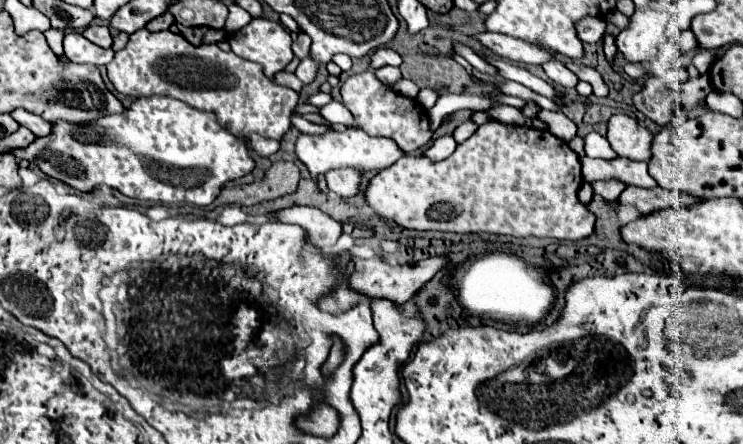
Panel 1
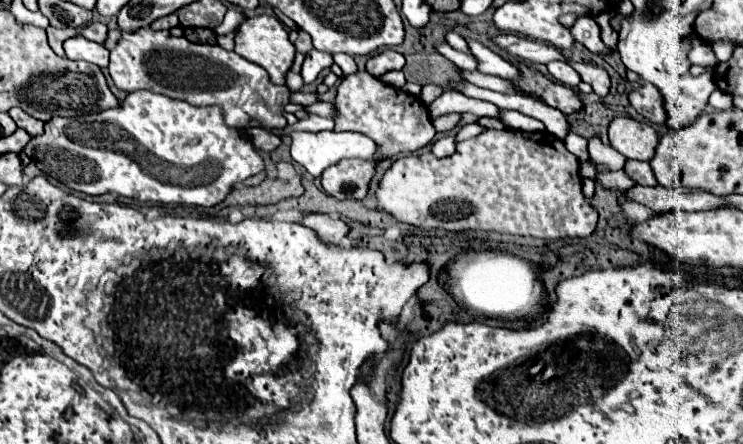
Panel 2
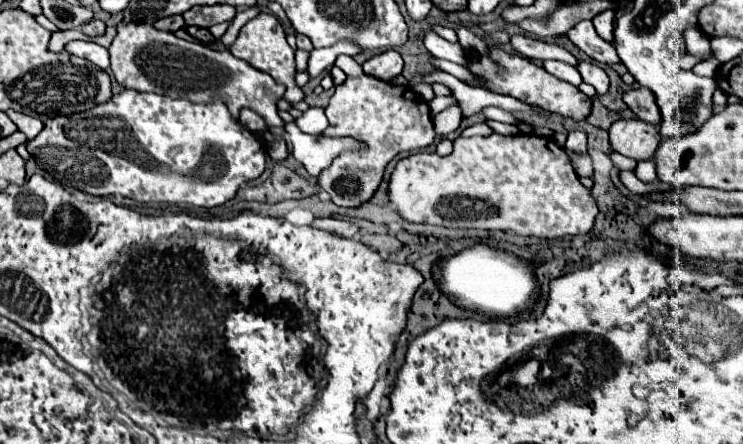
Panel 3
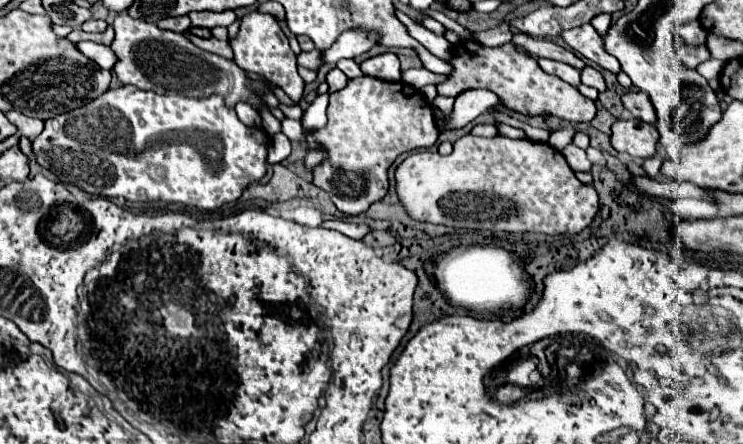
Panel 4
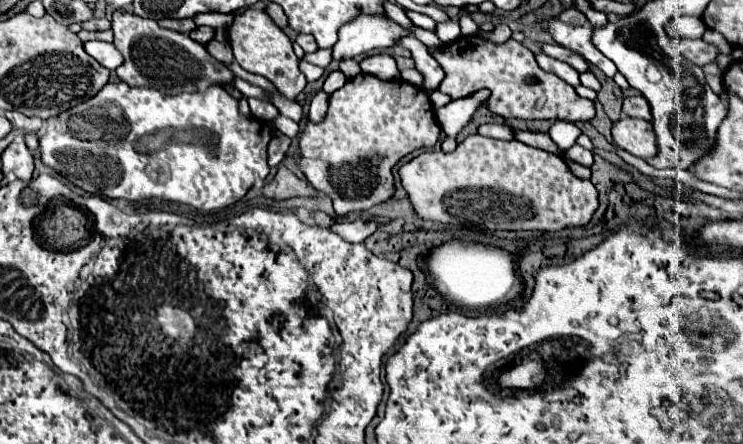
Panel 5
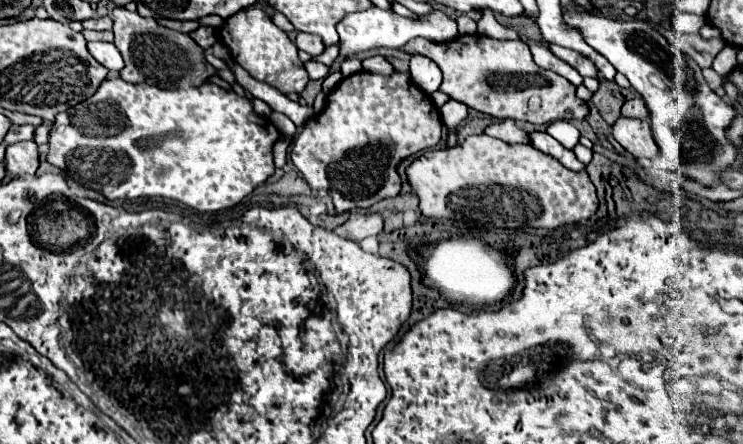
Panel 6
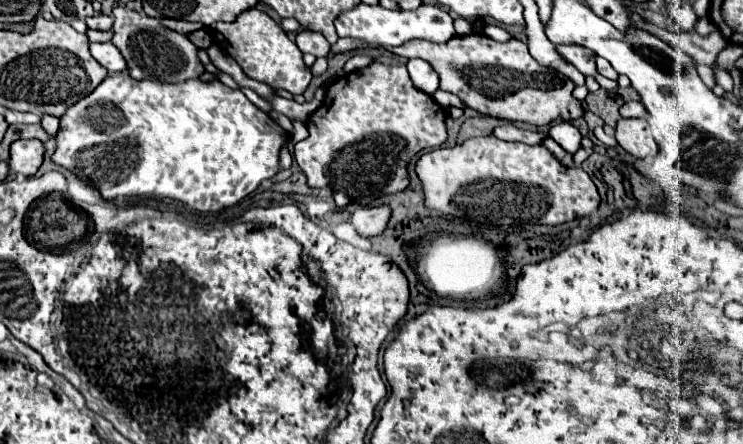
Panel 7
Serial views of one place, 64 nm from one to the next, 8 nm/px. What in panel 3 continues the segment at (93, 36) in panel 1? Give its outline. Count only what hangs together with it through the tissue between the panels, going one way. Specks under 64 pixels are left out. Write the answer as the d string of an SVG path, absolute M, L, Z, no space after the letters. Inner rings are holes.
M90 20L88 24L82 26L82 32L88 36L102 36L106 30L106 24L102 20Z

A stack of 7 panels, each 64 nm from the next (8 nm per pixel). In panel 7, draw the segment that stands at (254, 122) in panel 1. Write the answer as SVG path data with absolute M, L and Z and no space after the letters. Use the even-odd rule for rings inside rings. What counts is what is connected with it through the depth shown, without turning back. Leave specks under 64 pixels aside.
M124 6L114 8L114 26L112 26L112 44L122 52L122 56L128 62L128 74L132 78L142 80L160 80L160 82L182 82L188 78L198 78L204 72L204 66L200 64L196 52L198 48L188 40L188 36L178 34L162 24L156 24L150 16L144 12L134 12Z

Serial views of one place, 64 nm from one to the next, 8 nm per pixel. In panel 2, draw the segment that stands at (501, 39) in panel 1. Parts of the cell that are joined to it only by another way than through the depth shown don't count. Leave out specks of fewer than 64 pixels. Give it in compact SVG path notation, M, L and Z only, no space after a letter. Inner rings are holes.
M500 34L494 38L494 42L504 48L510 56L522 60L522 62L534 62L534 64L548 64L552 60L566 60L568 58L554 48L552 44L540 42L540 40L532 40L532 38L522 38L522 36L514 36L514 34Z

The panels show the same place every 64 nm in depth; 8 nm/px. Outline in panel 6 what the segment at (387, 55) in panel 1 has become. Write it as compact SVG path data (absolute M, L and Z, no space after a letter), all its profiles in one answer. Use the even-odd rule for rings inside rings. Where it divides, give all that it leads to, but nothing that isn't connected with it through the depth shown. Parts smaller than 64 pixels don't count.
M382 56L366 58L366 60L362 62L362 66L364 66L364 70L366 70L366 72L374 72L374 74L384 74L384 76L388 76L388 74L392 74L392 72L394 72L394 68L390 66L390 62L388 62L388 60L384 60Z

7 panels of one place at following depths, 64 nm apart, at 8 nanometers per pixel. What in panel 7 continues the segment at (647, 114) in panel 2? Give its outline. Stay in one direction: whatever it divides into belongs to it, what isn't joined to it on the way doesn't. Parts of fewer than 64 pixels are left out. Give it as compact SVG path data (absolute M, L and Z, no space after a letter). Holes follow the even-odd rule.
M626 102L620 108L622 118L646 118L646 108L642 106L642 102Z

